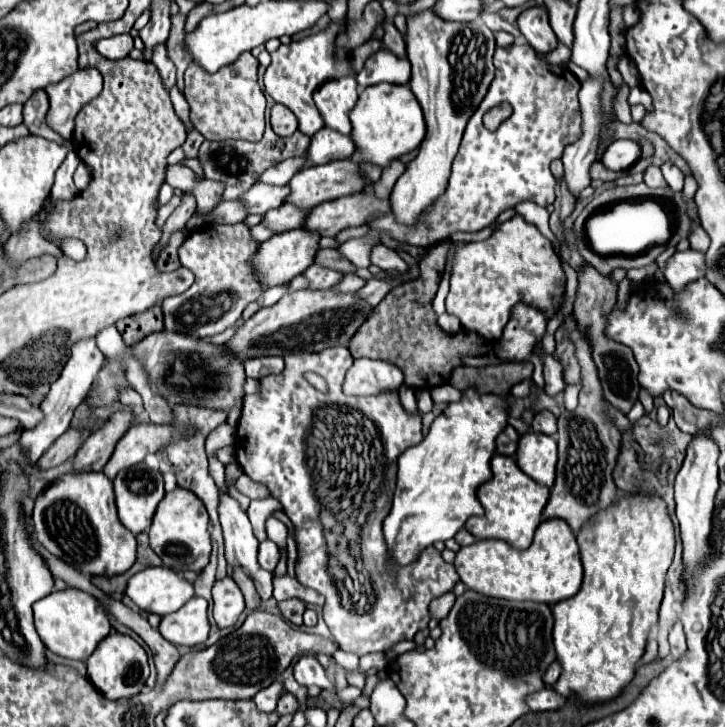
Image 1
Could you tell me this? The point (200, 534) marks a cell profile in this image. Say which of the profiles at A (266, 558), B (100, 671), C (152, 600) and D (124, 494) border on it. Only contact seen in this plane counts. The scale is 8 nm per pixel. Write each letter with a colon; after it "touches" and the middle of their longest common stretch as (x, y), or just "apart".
A: apart
B: apart
C: touches (172, 569)
D: touches (155, 511)

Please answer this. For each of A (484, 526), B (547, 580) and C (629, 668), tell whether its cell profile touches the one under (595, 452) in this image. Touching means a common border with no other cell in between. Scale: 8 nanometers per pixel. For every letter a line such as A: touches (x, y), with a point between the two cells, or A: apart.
A: touches (546, 503)
B: touches (561, 520)
C: touches (599, 513)

